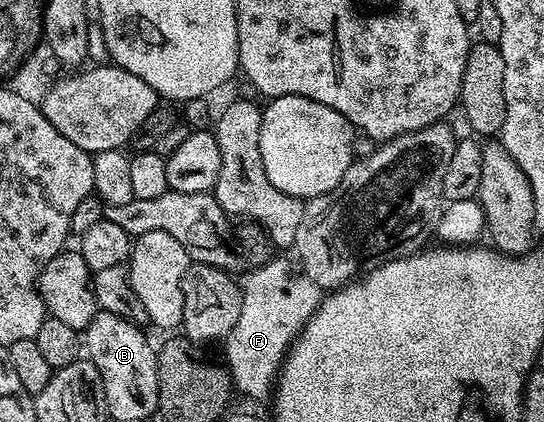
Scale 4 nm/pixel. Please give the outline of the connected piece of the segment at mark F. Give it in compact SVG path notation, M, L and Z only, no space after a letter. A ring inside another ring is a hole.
M270 258L265 265L250 269L239 281L241 303L239 320L224 338L225 366L234 388L253 398L272 394L276 377L294 338L320 305L318 285L305 274L298 258Z

